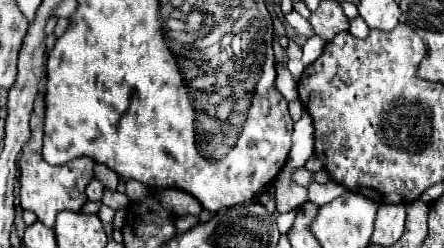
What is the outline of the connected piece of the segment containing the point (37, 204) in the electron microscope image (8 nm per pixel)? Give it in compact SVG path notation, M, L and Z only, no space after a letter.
M32 112L30 114L30 140L24 144L20 162L18 162L20 164L20 206L24 210L32 210L42 224L52 228L58 212L62 212L62 210L78 212L84 206L84 202L86 202L84 188L94 178L94 172L92 172L94 160L76 158L62 166L46 164L44 158L40 156L42 154L42 132L44 132L42 118Z

